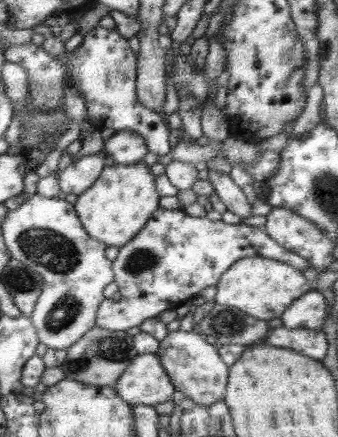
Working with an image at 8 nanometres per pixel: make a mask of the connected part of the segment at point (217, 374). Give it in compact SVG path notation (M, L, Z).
M176 331L168 333L160 341L156 351L166 373L172 377L176 391L186 394L194 404L209 406L225 395L228 387L229 365L226 365L219 354L219 348L204 340L198 331Z

